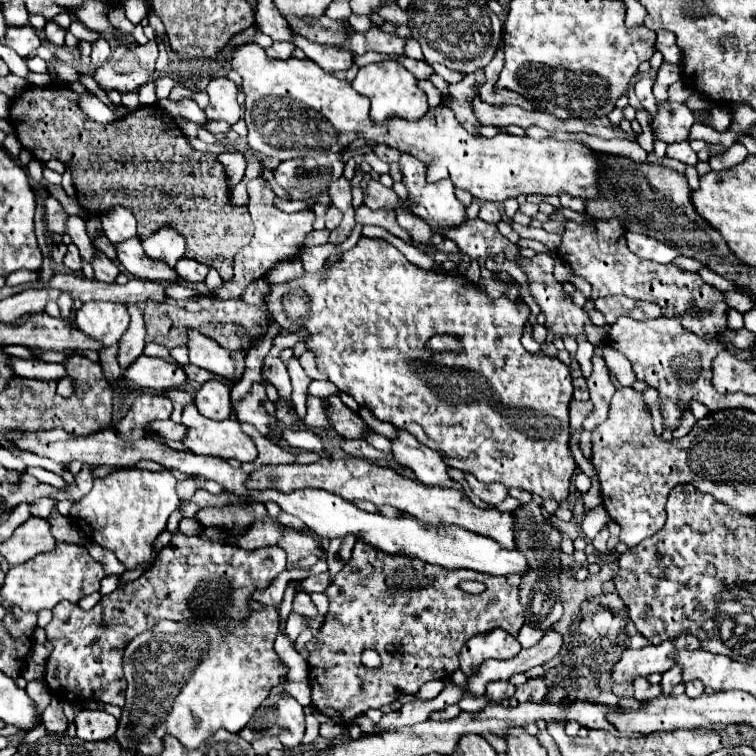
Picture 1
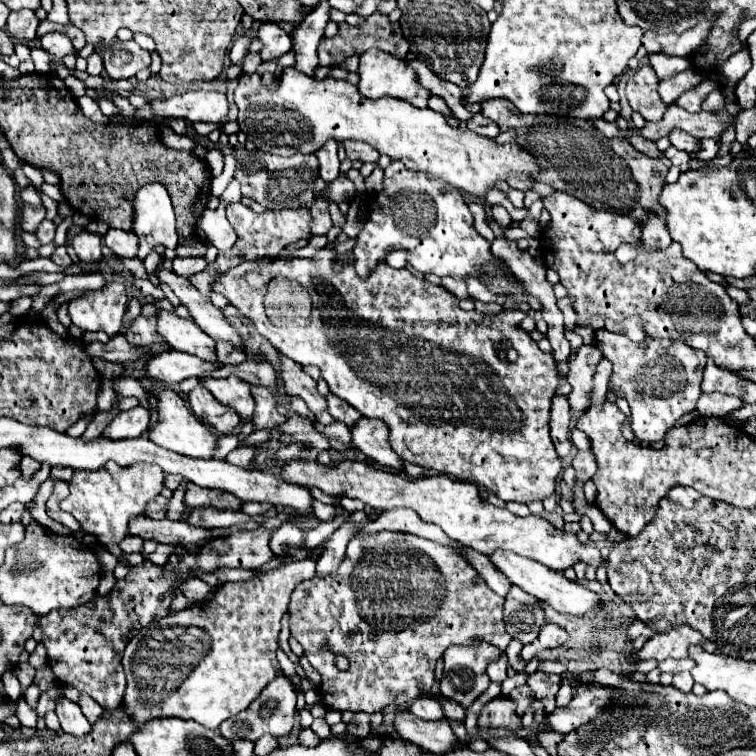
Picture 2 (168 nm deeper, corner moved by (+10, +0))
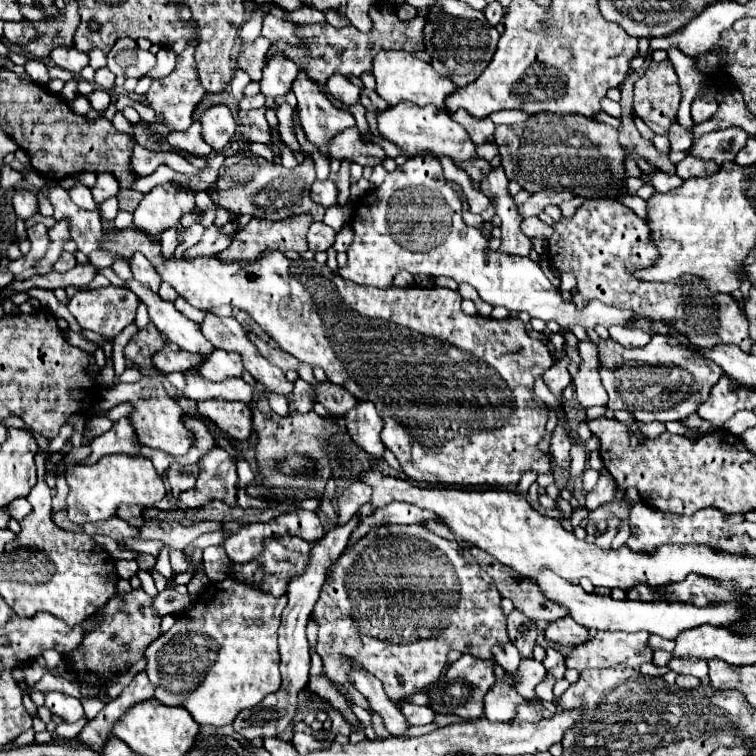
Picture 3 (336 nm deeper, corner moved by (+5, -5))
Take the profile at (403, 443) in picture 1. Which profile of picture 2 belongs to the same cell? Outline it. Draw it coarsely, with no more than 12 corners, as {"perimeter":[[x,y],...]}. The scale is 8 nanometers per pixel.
{"perimeter":[[360,418],[352,444],[374,462],[400,470],[382,420]]}

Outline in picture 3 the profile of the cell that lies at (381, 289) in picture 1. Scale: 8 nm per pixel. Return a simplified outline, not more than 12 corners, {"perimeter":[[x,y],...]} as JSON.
{"perimeter":[[141,251],[385,421],[415,481],[553,473],[553,357],[447,287],[361,287],[267,253]]}

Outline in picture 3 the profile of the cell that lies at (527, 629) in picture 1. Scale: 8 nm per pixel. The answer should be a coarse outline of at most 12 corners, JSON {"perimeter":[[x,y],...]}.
{"perimeter":[[533,657],[523,659],[515,673],[515,689],[535,699],[545,667]]}

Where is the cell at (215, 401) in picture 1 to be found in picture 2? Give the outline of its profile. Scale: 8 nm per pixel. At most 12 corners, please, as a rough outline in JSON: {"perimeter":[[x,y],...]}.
{"perimeter":[[204,386],[188,394],[202,422],[230,434],[242,422],[234,408],[218,404]]}

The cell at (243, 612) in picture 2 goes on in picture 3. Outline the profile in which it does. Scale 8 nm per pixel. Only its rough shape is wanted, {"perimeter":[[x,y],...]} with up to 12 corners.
{"perimeter":[[211,583],[145,651],[155,699],[223,727],[281,685],[287,595]]}

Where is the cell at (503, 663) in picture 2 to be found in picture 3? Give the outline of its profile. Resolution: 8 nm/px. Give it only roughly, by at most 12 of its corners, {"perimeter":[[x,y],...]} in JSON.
{"perimeter":[[507,643],[495,649],[495,661],[515,673],[521,661],[515,645]]}

